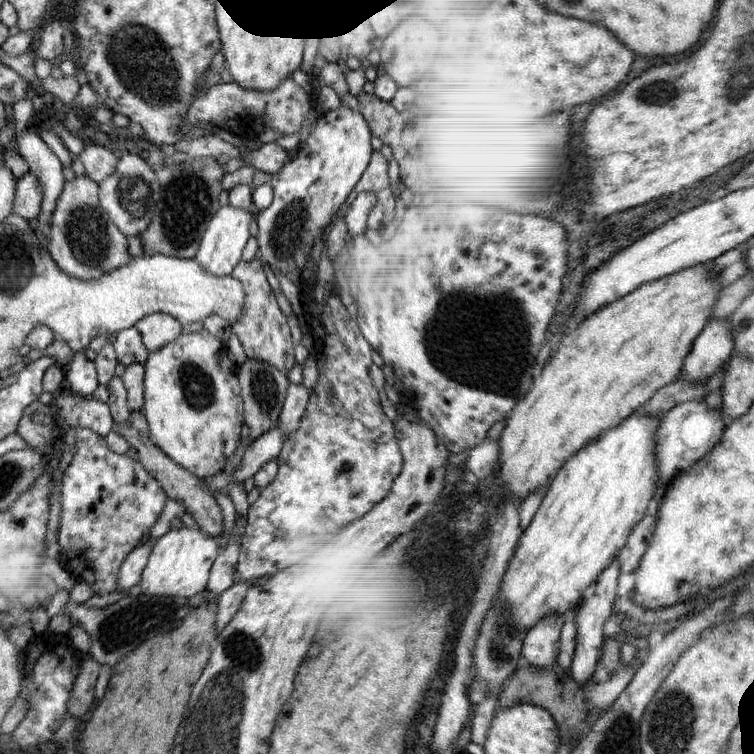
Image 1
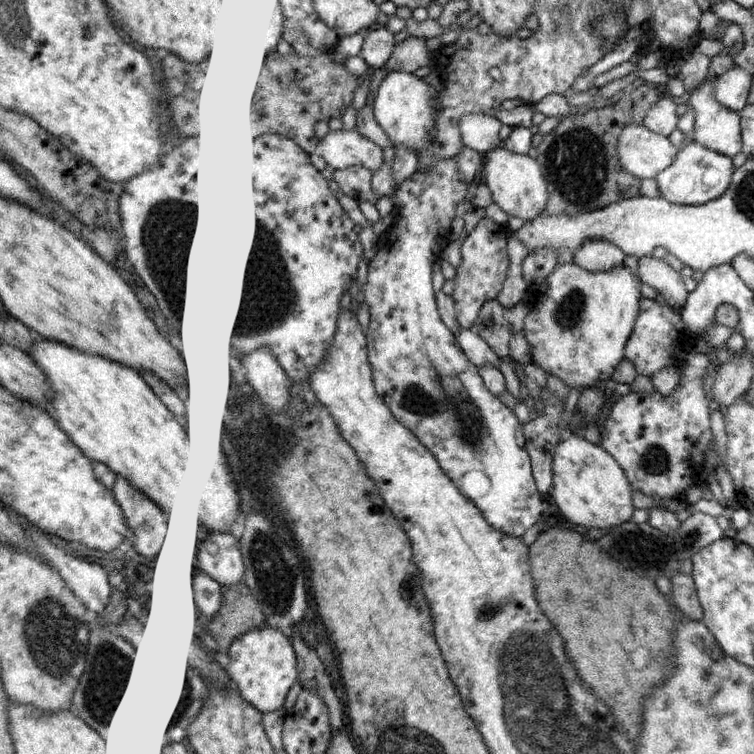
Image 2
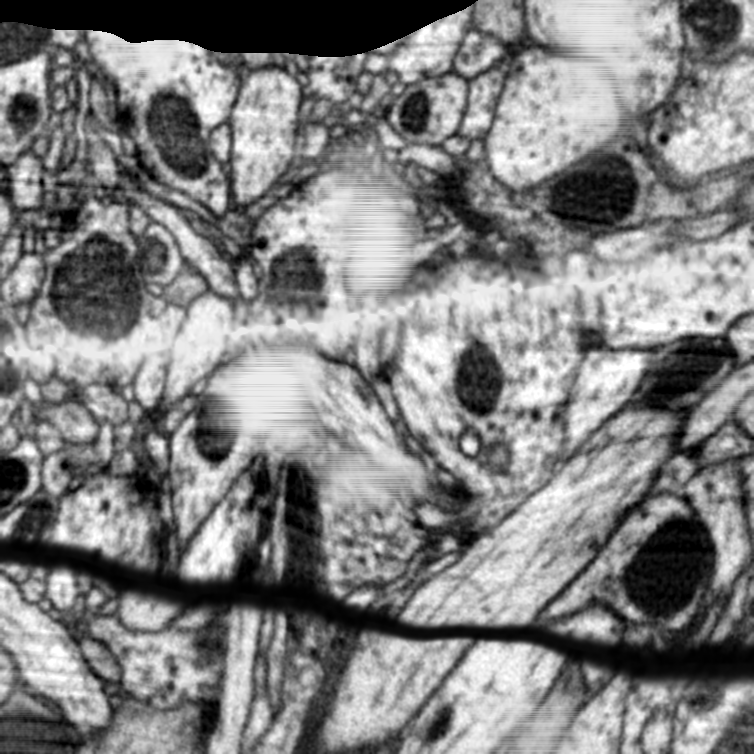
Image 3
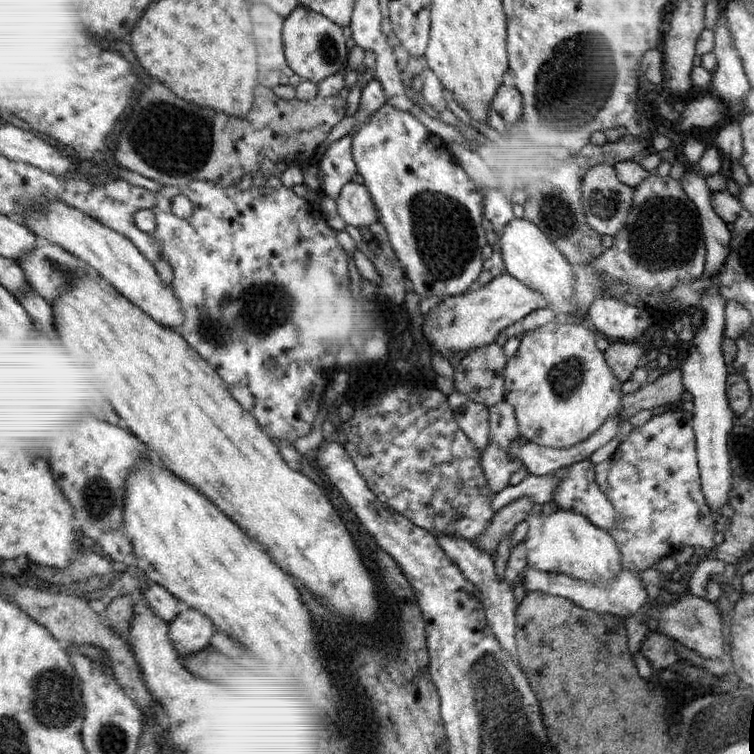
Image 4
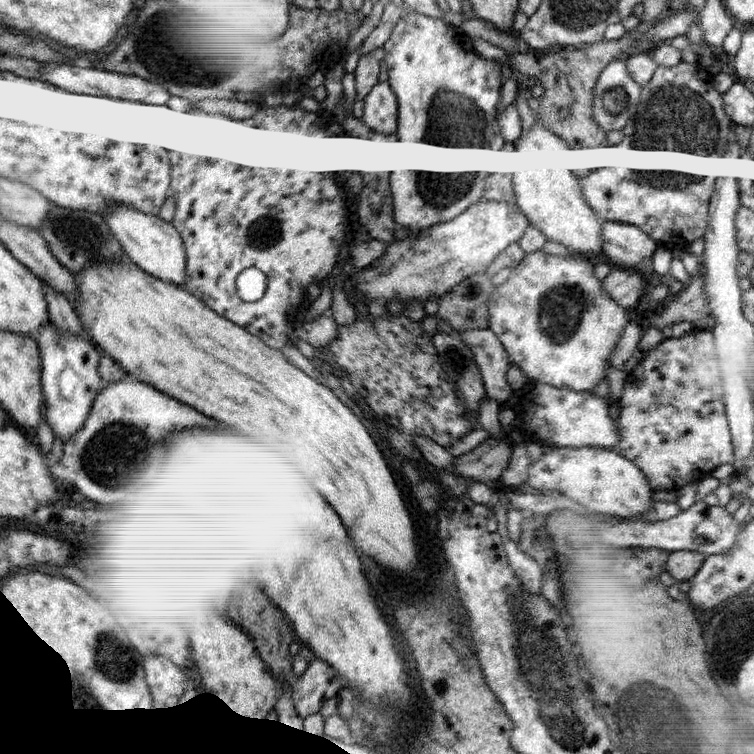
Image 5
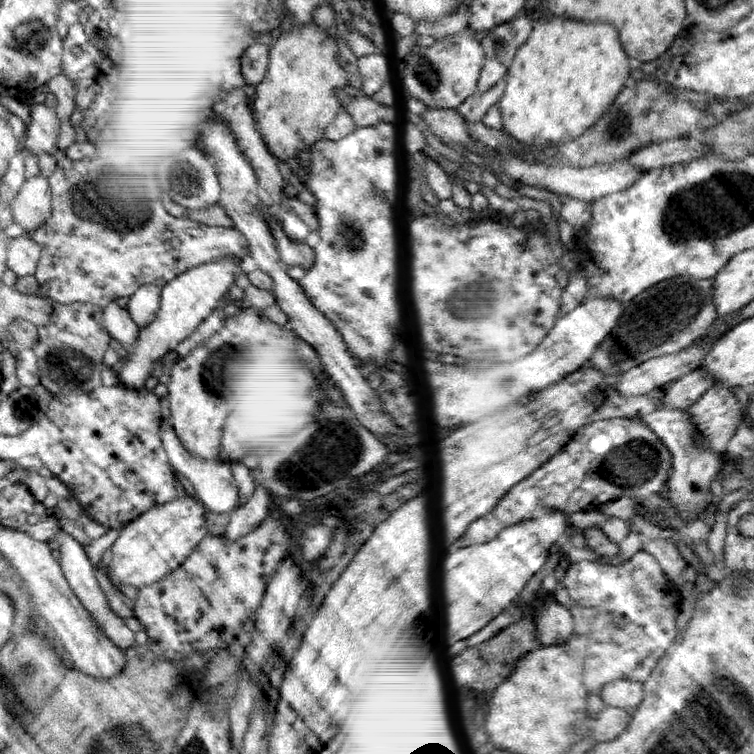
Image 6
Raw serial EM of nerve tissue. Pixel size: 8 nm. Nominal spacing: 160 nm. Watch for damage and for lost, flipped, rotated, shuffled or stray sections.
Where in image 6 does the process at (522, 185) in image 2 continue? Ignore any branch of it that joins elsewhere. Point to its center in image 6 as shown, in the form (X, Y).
(188, 300)

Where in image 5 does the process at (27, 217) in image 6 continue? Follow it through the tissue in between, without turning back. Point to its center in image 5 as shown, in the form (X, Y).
(742, 107)

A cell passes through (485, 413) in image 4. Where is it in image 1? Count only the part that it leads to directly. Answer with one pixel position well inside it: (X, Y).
(296, 400)

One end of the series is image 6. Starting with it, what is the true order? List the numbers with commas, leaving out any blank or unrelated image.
6, 3, 5, 4, 1, 2

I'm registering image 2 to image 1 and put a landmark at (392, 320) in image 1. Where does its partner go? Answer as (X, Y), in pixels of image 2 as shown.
(336, 262)

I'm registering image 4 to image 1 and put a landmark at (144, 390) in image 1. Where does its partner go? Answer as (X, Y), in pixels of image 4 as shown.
(627, 364)

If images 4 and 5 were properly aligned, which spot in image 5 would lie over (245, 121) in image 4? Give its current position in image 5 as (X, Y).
(281, 29)

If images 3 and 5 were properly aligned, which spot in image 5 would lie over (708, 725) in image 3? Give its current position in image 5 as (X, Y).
(114, 691)

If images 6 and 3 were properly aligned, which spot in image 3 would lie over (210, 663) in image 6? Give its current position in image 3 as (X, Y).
(211, 738)

